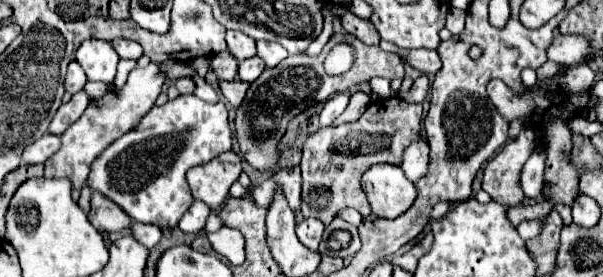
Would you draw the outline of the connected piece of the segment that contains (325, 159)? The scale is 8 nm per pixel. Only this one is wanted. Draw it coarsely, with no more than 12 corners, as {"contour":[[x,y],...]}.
{"contour":[[375,100],[357,122],[309,136],[303,216],[329,224],[373,164],[421,140],[419,104]]}

